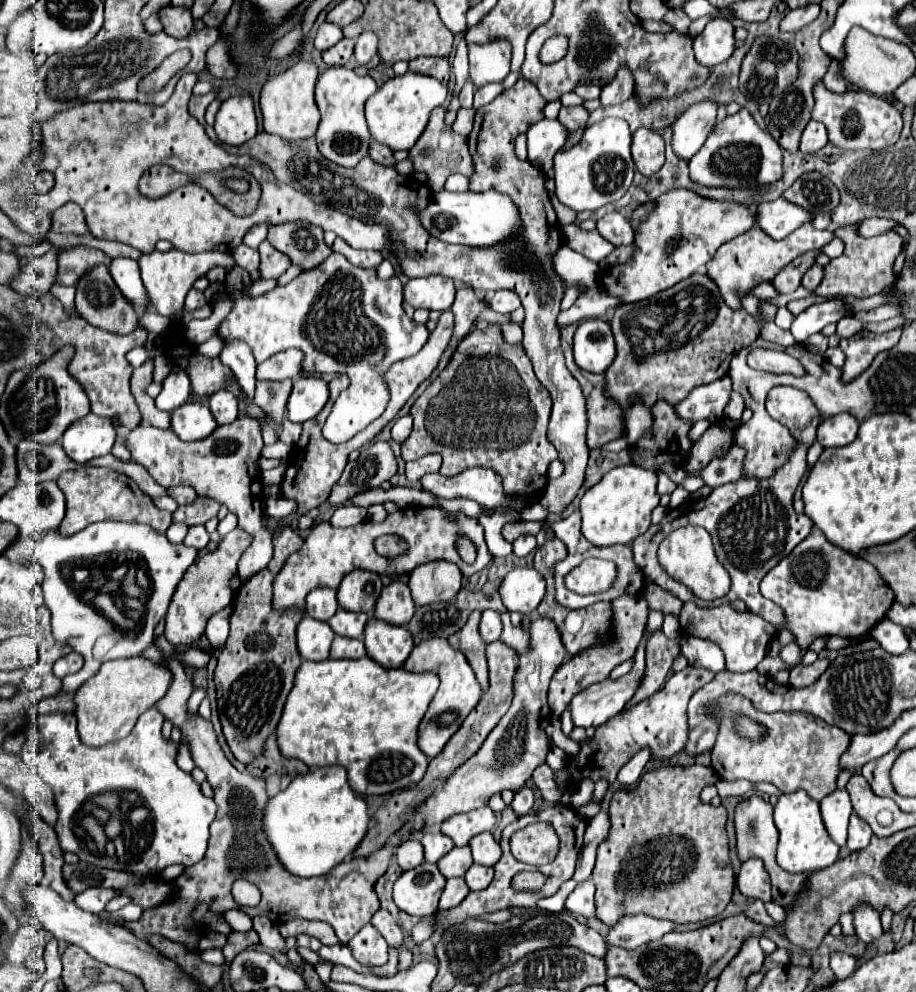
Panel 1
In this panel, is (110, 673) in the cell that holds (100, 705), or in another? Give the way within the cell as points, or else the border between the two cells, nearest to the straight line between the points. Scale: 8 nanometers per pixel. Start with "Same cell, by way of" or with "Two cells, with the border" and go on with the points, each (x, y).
Same cell, by way of (103, 687)

